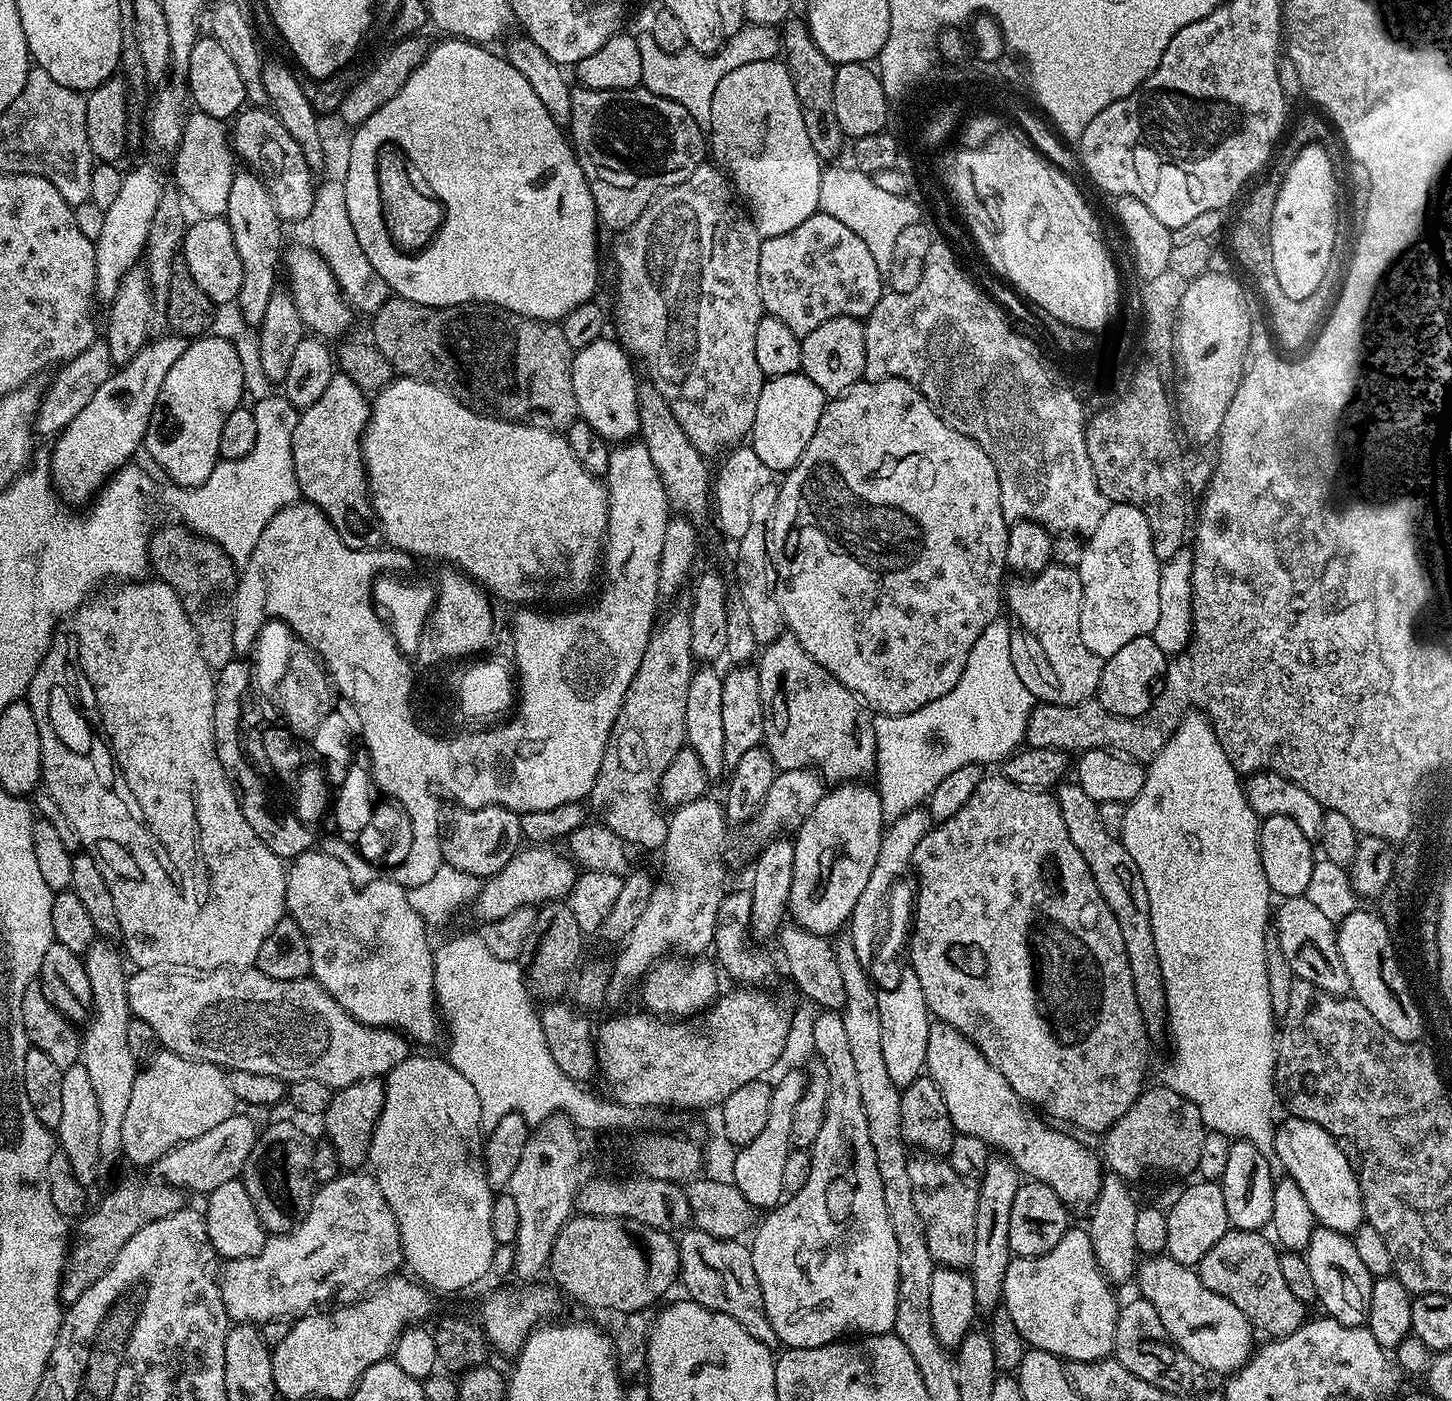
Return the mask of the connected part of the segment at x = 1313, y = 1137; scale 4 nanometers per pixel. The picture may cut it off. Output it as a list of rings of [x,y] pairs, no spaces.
[[[1289,1115],[1288,1120],[1280,1120],[1274,1134],[1276,1160],[1285,1168],[1287,1179],[1298,1182],[1317,1225],[1335,1232],[1355,1234],[1365,1223],[1364,1203],[1360,1193],[1360,1178],[1350,1168],[1343,1147],[1337,1137],[1329,1134],[1321,1126],[1309,1120]]]

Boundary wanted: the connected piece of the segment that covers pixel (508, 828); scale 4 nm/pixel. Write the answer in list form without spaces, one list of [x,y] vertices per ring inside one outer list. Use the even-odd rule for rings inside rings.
[[[491,804],[481,808],[464,808],[449,824],[447,821],[440,842],[440,855],[443,863],[454,866],[454,870],[462,870],[462,874],[487,878],[497,876],[502,866],[516,856],[521,844],[519,815],[508,808]]]

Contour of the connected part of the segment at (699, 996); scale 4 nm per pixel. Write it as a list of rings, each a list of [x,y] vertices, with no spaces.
[[[708,958],[657,960],[642,977],[642,983],[639,985],[640,1000],[649,1008],[647,1011],[660,1018],[692,1018],[695,1012],[703,1013],[717,999],[721,991],[721,977],[718,975],[717,965],[711,959],[708,959],[709,961],[706,959]]]

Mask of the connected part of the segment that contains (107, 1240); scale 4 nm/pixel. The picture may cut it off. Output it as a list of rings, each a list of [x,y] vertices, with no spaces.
[[[132,1180],[129,1184],[118,1185],[113,1192],[108,1192],[101,1198],[100,1205],[92,1213],[89,1211],[80,1220],[85,1219],[77,1228],[75,1225],[60,1282],[59,1297],[65,1305],[78,1302],[78,1298],[82,1298],[86,1290],[90,1290],[93,1282],[102,1278],[106,1270],[110,1270],[122,1246],[126,1246],[126,1242],[130,1242],[130,1238],[134,1238],[134,1234],[138,1234],[144,1224],[154,1222],[166,1214],[174,1214],[185,1207],[183,1191],[173,1188],[167,1182],[152,1180]]]

